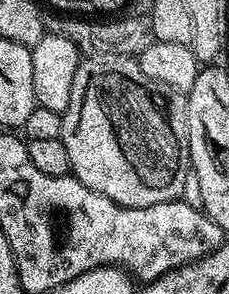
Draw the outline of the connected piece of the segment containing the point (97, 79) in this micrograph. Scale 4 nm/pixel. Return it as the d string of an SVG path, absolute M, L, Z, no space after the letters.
M95 54L93 57L83 58L76 69L76 81L72 81L72 97L68 97L68 109L62 112L61 140L64 149L68 149L70 174L84 185L88 185L88 189L92 189L125 207L147 207L148 205L167 203L173 199L181 199L185 174L192 169L190 166L190 146L188 145L184 122L185 109L185 98L180 97L177 91L162 87L160 81L152 81L152 77L147 77L140 70L137 58L128 55L106 54Z

